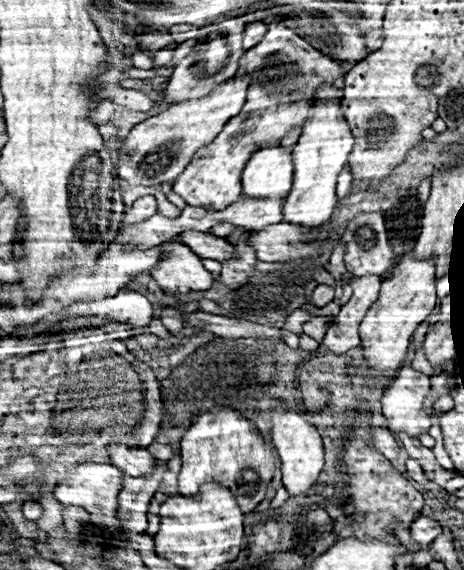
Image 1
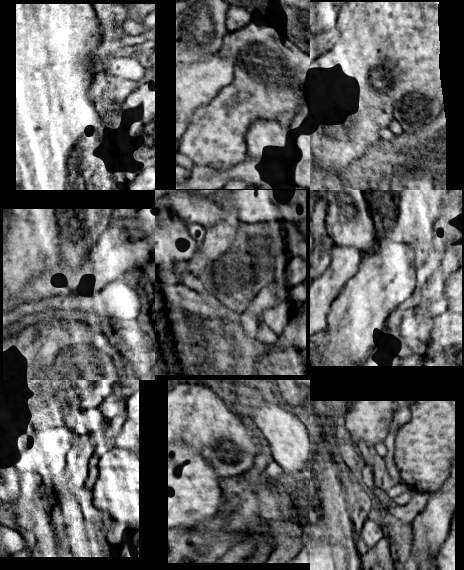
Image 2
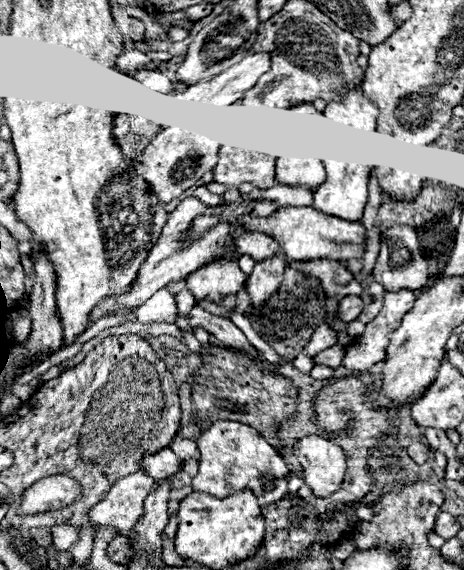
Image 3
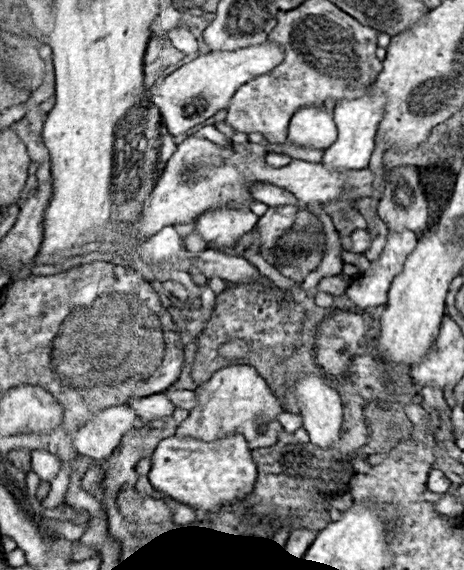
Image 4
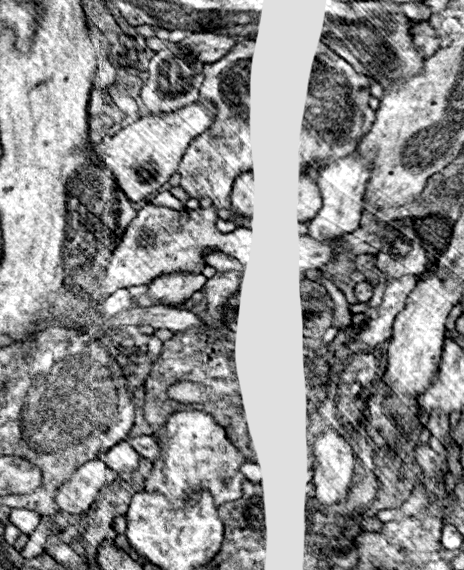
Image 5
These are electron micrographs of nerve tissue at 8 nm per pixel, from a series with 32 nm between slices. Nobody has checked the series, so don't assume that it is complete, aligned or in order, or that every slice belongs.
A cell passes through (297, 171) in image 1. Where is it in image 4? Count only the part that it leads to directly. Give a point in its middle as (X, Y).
(358, 118)

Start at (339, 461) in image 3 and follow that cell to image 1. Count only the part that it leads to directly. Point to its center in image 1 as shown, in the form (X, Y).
(301, 452)

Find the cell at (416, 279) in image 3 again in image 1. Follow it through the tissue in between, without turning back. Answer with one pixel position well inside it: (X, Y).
(367, 254)

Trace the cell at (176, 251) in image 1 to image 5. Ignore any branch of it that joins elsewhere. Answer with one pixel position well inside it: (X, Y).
(174, 291)

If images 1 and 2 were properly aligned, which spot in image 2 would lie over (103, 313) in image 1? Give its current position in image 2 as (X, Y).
(86, 307)

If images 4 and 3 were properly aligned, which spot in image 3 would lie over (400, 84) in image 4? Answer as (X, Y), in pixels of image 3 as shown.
(385, 98)

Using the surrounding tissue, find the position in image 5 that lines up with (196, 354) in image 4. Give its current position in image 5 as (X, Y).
(147, 396)

